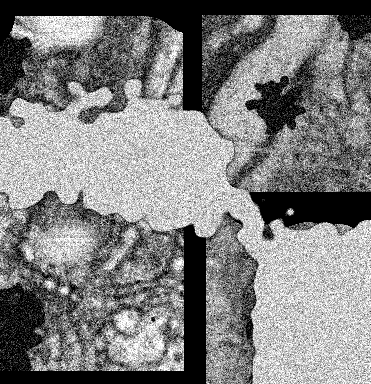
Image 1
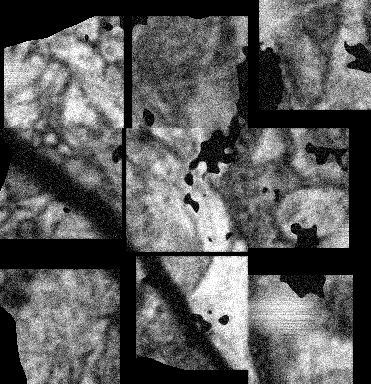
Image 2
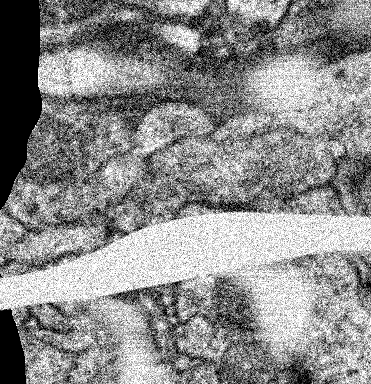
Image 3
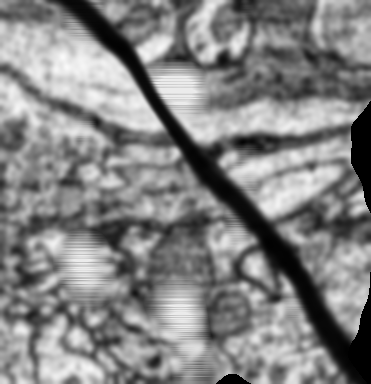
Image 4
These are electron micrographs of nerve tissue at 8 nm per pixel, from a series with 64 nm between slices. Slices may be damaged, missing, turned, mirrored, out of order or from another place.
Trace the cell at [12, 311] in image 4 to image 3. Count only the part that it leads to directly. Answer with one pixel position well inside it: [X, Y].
[81, 376]

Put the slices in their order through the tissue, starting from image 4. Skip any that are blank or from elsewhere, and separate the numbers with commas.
4, 1, 3, 2

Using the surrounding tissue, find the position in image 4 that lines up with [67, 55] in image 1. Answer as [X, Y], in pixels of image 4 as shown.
[303, 58]

